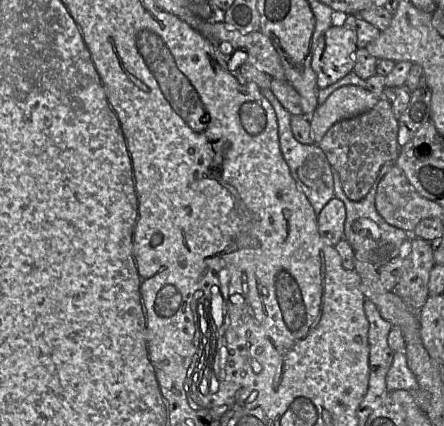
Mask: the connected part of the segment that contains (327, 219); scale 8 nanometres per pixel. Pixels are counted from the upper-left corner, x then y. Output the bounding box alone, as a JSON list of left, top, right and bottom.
[317,197,345,246]

